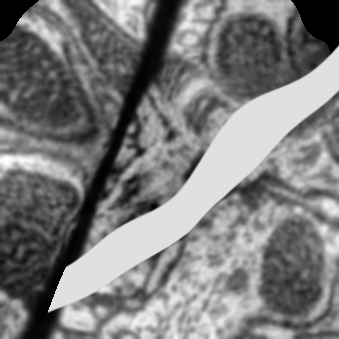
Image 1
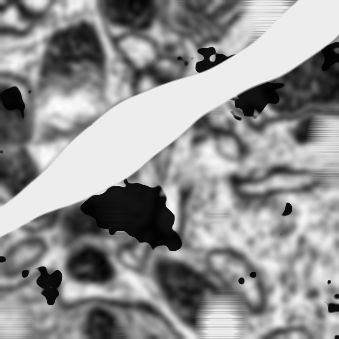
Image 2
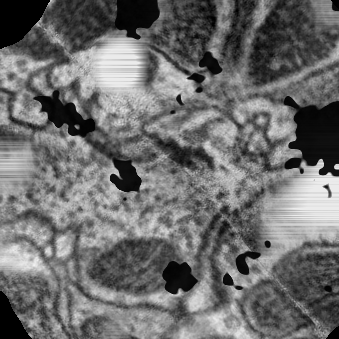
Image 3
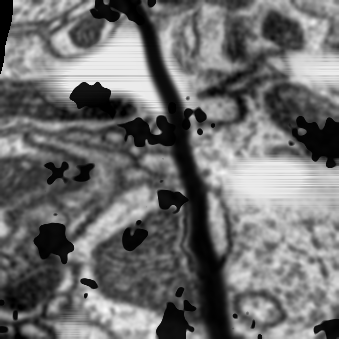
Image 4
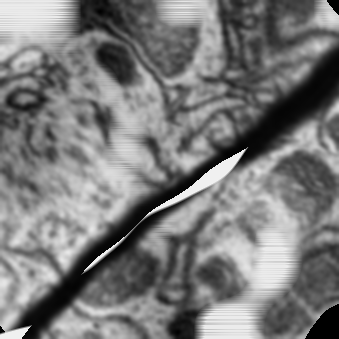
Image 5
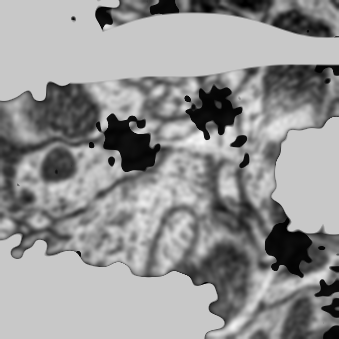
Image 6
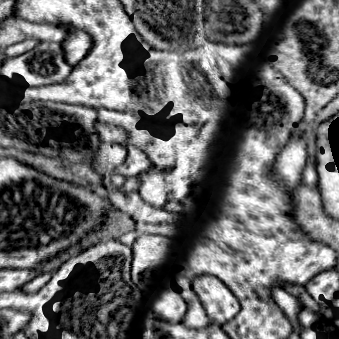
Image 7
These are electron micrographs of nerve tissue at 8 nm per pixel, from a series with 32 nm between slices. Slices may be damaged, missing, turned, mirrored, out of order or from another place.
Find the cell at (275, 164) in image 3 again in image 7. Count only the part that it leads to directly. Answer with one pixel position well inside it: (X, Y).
(107, 133)

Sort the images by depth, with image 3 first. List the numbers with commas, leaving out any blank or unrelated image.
3, 7, 1, 4, 5, 2, 6

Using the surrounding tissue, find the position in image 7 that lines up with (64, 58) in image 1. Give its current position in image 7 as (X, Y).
(26, 175)

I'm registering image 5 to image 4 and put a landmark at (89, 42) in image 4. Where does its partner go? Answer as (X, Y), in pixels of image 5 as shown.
(331, 126)

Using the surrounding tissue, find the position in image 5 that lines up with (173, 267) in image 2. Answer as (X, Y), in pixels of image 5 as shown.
(136, 260)

